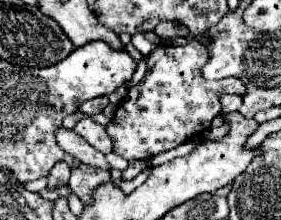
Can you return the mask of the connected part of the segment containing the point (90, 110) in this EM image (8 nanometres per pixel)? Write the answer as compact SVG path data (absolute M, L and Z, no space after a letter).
M99 96L99 98L95 98L95 100L87 100L79 110L83 112L83 114L99 114L99 112L103 112L103 108L109 104L109 98L107 96Z

